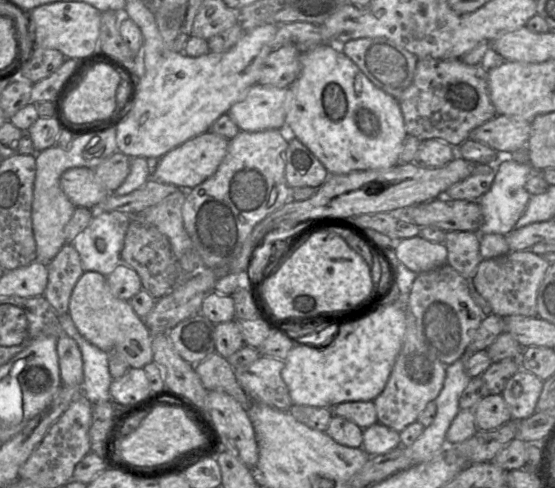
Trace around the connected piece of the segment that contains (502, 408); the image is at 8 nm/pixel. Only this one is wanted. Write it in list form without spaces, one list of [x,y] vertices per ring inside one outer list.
[[[490,394],[482,398],[473,408],[478,430],[499,428],[512,419],[508,405],[501,394]]]

